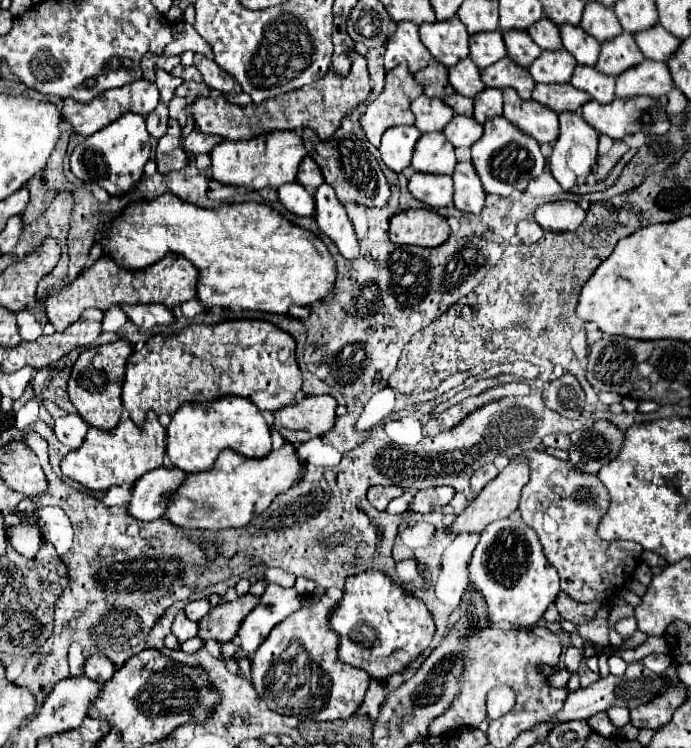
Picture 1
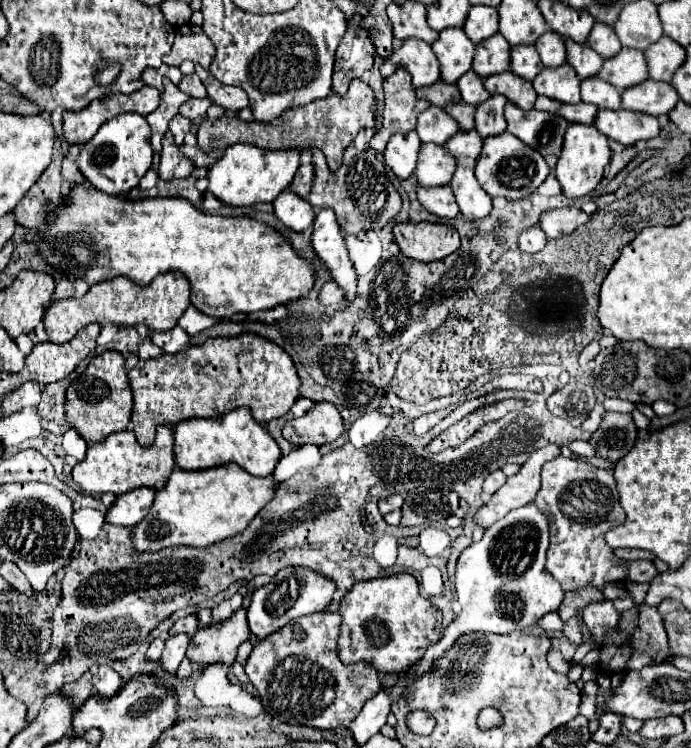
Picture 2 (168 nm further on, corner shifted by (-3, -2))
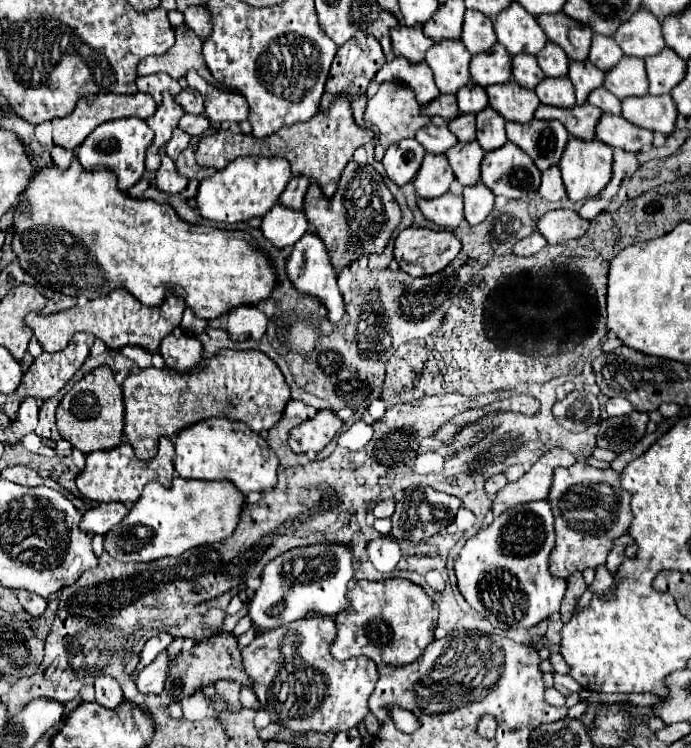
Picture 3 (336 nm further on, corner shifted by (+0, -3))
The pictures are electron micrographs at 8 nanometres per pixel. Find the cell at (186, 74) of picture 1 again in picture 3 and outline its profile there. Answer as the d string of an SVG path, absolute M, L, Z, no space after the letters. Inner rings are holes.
M185 88L175 96L175 102L189 114L203 114L203 96L197 90Z

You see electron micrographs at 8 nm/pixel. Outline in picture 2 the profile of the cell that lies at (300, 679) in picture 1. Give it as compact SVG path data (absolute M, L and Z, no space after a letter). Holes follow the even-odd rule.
M322 611L320 615L306 615L288 623L284 631L256 643L244 669L256 687L260 701L268 715L290 723L318 729L348 727L362 705L380 691L378 673L365 661L344 665L338 657L338 629L340 613Z

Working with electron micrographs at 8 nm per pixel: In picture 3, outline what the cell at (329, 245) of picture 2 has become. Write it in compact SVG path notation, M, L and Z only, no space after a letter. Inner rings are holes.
M307 232L307 234L293 246L293 252L291 252L291 256L287 258L287 264L285 264L285 272L287 272L287 278L291 280L291 284L295 286L297 292L307 294L307 296L313 296L313 298L317 298L321 304L325 304L329 322L339 322L339 320L341 320L341 316L345 314L343 296L341 296L339 288L337 288L337 278L335 278L335 272L333 272L329 254L325 252L323 242L321 242L313 232Z

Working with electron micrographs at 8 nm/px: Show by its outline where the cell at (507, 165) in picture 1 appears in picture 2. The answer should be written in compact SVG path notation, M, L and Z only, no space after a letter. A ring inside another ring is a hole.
M508 131L500 133L500 135L490 135L488 139L484 139L482 153L476 161L478 161L476 169L474 169L476 177L478 177L480 185L488 191L490 197L524 199L530 193L534 193L550 173L550 167L546 165L544 157L536 149L520 143L520 139L516 139Z

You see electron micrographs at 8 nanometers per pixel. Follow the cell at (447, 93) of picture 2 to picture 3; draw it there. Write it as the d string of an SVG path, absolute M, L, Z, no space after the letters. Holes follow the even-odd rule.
M441 94L439 98L435 98L427 106L423 106L421 114L429 116L429 118L441 116L443 120L449 122L449 120L453 120L459 114L459 110L457 110L457 98L453 94Z

